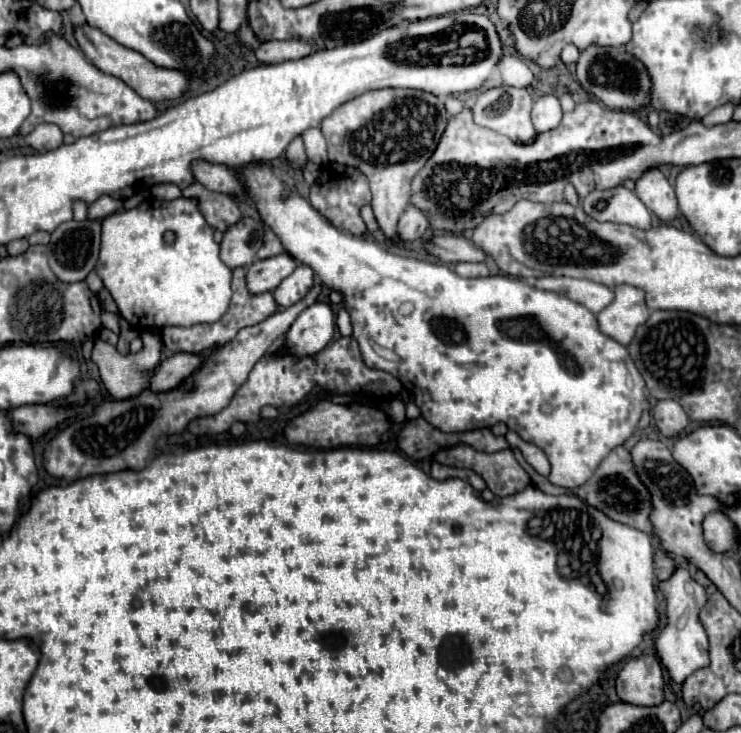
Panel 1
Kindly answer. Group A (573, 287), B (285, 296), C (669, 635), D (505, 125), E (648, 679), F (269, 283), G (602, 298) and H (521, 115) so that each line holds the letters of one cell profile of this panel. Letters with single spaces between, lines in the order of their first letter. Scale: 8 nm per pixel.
A G
B
C
D H
E
F

